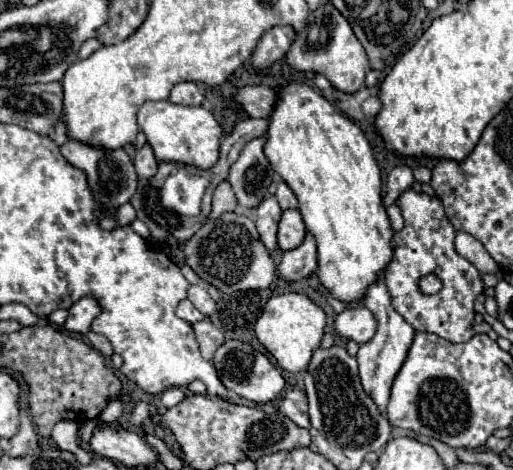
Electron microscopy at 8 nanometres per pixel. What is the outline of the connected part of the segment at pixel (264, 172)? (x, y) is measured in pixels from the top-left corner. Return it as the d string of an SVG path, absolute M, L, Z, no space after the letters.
M266 138L252 140L240 152L240 158L230 168L230 184L238 198L238 204L244 208L256 208L268 186L274 182L274 170L264 154Z

